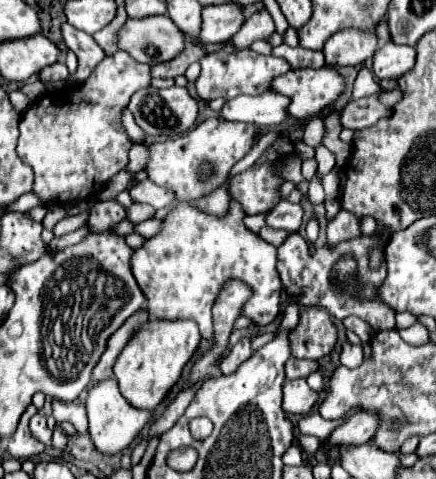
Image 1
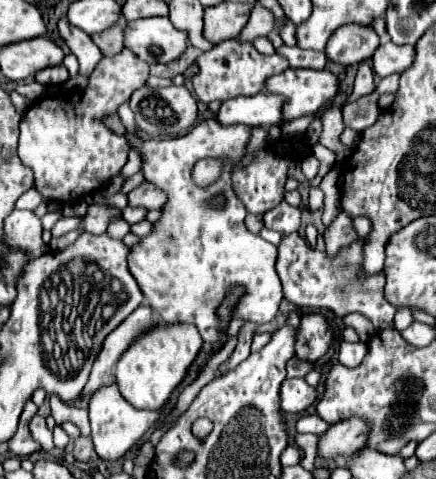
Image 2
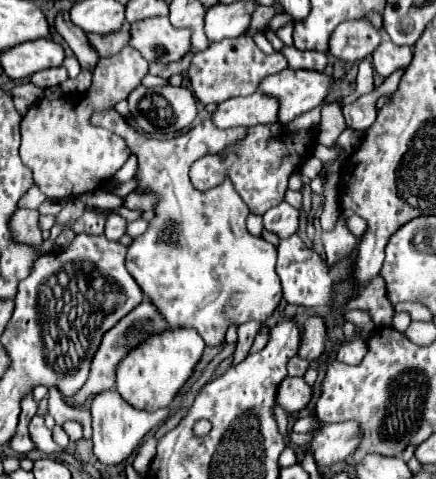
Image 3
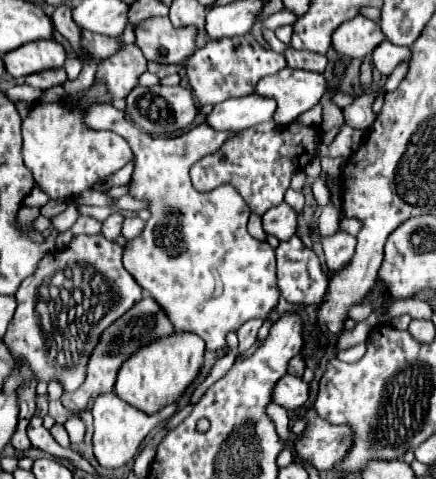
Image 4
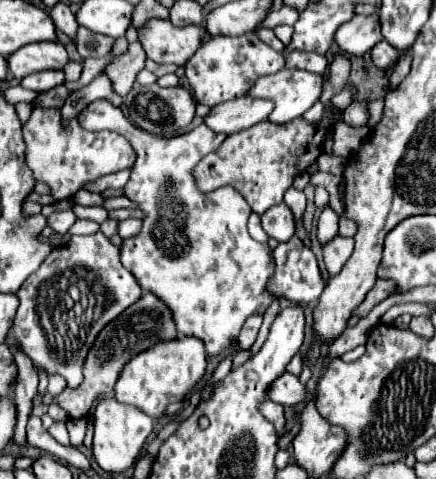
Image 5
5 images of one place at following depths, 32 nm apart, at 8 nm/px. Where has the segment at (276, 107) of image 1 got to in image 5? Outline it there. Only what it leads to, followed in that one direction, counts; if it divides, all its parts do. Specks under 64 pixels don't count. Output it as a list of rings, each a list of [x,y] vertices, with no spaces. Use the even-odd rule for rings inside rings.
[[[242,96],[240,100],[228,100],[228,104],[218,104],[204,118],[206,126],[214,132],[234,134],[242,132],[262,120],[268,120],[268,112],[272,110],[272,102],[266,100],[248,100]]]

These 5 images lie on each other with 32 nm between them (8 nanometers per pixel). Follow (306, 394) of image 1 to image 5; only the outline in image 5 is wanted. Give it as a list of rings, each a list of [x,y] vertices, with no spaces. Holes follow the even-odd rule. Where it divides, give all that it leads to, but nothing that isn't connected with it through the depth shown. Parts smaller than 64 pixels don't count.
[[[288,372],[278,376],[268,388],[268,400],[282,404],[282,406],[294,406],[294,404],[302,402],[304,396],[306,396],[304,384],[300,384],[298,376],[288,374]]]

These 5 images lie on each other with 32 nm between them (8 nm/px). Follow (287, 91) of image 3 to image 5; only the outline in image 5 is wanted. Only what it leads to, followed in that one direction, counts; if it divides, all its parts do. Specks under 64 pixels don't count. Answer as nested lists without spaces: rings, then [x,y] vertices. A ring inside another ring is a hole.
[[[282,68],[276,74],[262,76],[260,80],[256,80],[252,84],[252,88],[248,90],[248,96],[250,98],[256,98],[256,100],[272,100],[274,102],[274,110],[268,116],[270,122],[286,124],[286,122],[292,122],[294,118],[302,116],[320,98],[320,94],[322,94],[322,82],[324,82],[322,76],[316,76],[312,72]]]

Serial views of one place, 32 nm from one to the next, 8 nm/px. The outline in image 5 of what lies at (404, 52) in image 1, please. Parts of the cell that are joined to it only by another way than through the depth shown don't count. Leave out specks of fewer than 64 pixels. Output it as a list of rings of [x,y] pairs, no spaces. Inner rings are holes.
[[[386,40],[378,42],[372,50],[370,50],[370,58],[374,62],[374,66],[378,66],[380,70],[388,68],[388,64],[392,64],[392,60],[398,60],[404,52],[396,52],[396,48],[392,48]]]

